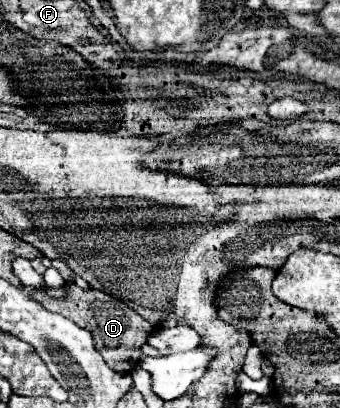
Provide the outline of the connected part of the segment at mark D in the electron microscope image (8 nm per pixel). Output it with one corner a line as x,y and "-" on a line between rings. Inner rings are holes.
67,284
57,290
39,288
39,290
33,290
33,300
41,302
41,306
49,308
51,312
57,312
73,320
77,326
89,330
93,334
95,350
103,354
107,366
115,372
131,372
139,364
139,356
141,356
139,348
147,342
149,334
153,332
151,324
143,320
137,312
133,312
127,304
93,288
81,290
77,284

